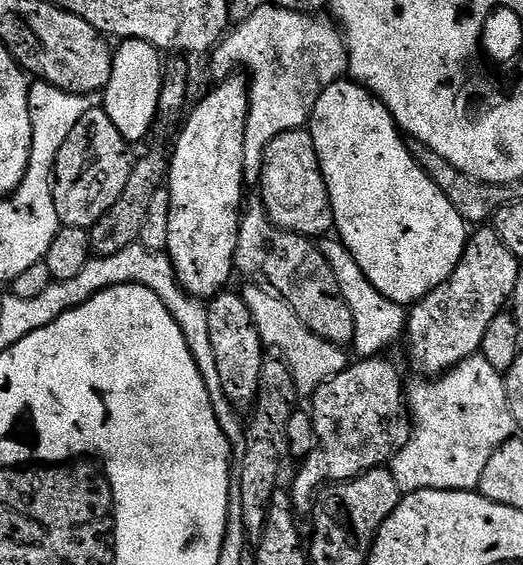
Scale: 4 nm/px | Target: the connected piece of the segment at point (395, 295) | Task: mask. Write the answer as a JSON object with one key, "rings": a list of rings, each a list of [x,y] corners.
{"rings":[[[349,78],[336,80],[319,94],[307,130],[315,142],[323,178],[327,182],[336,235],[347,246],[351,258],[359,262],[359,270],[363,270],[371,286],[391,302],[412,306],[447,282],[463,258],[467,225],[459,210],[447,202],[447,194],[435,186],[433,179],[409,153],[406,137],[385,103],[367,91],[363,84]]]}

